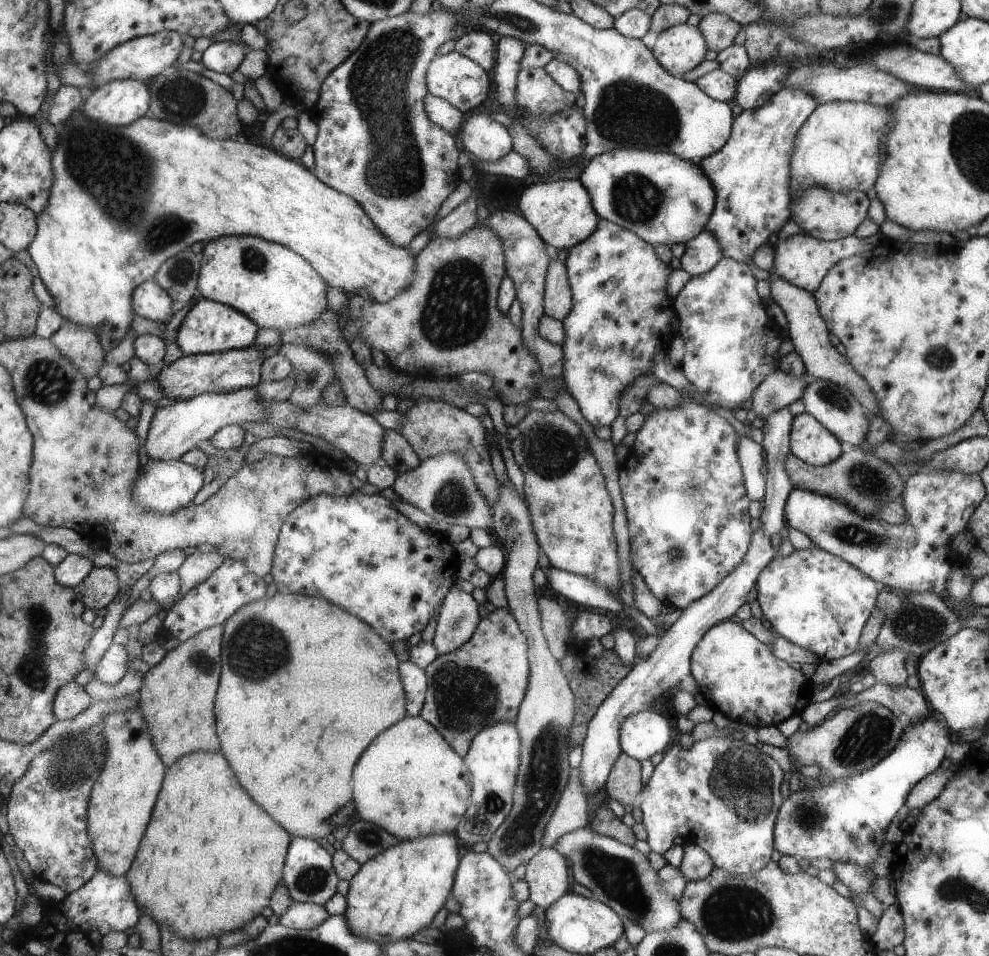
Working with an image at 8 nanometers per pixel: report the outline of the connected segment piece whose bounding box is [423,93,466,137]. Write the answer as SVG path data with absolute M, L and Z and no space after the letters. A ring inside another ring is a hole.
M429 93L423 97L423 104L431 122L439 125L445 132L454 134L454 137L457 137L457 132L465 120L465 114L453 108L451 103L448 103L446 100L434 97Z

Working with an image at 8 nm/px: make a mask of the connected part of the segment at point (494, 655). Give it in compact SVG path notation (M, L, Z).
M507 606L480 618L471 638L427 665L428 692L418 716L432 724L461 758L472 738L489 725L515 723L528 688L528 643Z

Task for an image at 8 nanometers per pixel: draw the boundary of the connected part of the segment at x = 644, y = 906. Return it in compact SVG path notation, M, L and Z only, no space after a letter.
M585 826L563 833L552 848L569 860L572 877L577 884L590 890L599 902L612 907L620 918L636 922L645 933L673 929L685 920L679 902L662 894L648 858L634 846L622 845L618 840L594 833Z

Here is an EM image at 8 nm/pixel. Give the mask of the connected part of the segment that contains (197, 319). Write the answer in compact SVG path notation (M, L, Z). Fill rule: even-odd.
M202 299L188 310L176 332L176 341L184 355L222 353L228 350L246 349L254 345L259 327L241 311Z

